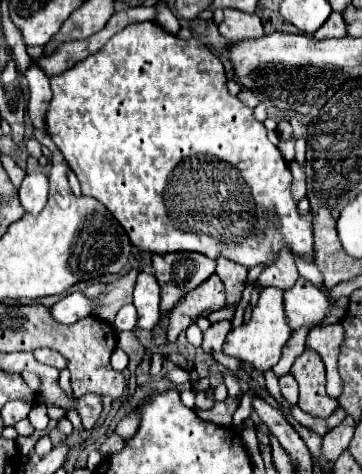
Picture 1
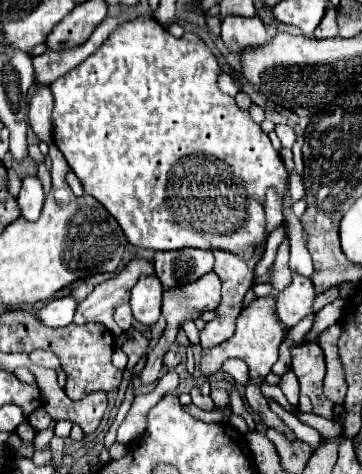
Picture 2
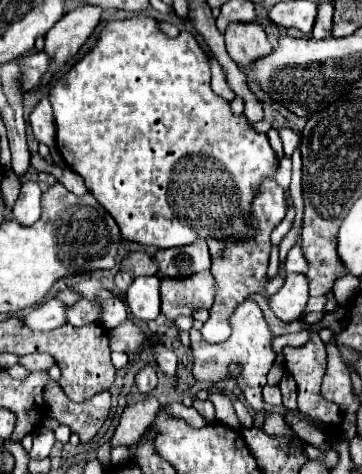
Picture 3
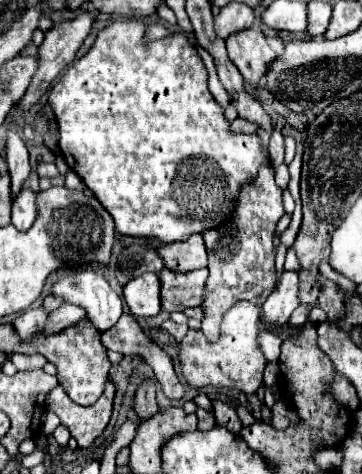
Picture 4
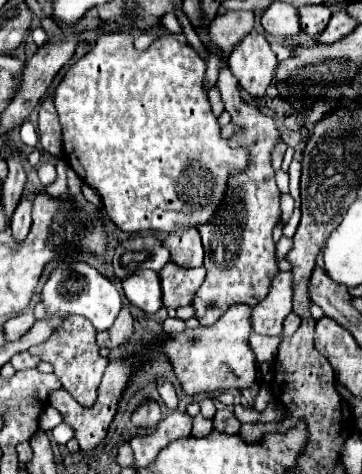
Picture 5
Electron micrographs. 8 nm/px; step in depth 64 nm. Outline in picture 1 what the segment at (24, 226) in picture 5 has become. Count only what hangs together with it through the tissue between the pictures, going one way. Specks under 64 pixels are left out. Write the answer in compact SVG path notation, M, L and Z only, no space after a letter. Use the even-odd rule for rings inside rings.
M28 172L18 196L20 196L20 204L24 206L24 210L32 216L38 216L42 212L42 208L46 206L48 200L48 176L42 172Z

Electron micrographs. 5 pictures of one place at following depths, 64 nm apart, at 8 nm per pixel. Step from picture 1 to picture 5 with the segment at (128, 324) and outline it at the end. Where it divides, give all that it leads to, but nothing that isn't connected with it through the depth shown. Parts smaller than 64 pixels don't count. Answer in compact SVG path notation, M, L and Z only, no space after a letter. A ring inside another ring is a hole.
M84 260L56 262L48 282L40 292L40 302L46 306L46 318L52 318L52 316L64 318L70 314L80 314L88 318L96 330L110 328L122 308L120 292L114 288L114 284Z

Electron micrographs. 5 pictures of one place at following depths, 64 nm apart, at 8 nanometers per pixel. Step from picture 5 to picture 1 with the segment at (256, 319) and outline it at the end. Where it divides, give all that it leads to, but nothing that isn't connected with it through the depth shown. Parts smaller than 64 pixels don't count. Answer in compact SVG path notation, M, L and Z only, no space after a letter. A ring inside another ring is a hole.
M302 276L292 288L284 290L284 314L288 316L288 326L292 330L300 326L314 328L326 316L328 306L326 294Z

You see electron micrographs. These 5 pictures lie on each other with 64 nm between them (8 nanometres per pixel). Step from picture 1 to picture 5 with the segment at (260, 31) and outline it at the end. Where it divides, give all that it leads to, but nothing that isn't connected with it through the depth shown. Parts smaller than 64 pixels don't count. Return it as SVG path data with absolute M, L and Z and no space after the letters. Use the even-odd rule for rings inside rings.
M248 34L228 58L238 84L252 96L262 98L276 78L278 60L262 34Z

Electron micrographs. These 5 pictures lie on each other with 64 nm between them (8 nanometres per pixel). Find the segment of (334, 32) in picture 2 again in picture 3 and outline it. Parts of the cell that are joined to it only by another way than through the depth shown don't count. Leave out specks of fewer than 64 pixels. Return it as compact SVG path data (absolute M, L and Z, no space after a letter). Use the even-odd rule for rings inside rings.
M320 2L318 12L316 12L316 24L312 28L314 38L328 38L332 30L332 12L334 6L330 2Z

